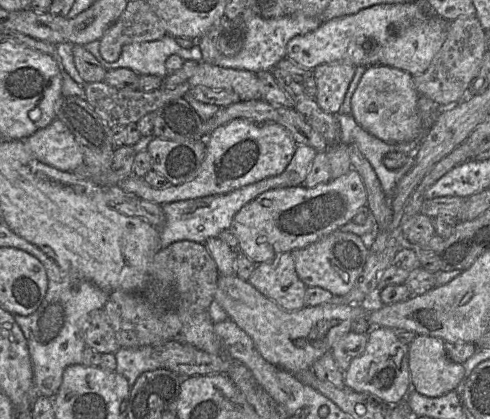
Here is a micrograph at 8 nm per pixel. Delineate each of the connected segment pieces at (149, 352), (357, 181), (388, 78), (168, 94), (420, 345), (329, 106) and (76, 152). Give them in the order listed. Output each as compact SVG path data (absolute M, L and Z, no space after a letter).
M153 346L120 347L115 353L116 372L124 376L130 387L144 372L161 369L160 355Z
M351 169L348 173L312 188L304 185L275 188L261 193L247 203L234 217L231 230L238 239L238 251L256 265L269 262L279 255L302 249L340 229L352 221L360 208L367 205L367 191L360 174Z
M387 65L368 66L352 96L352 115L370 134L390 144L407 143L420 137L419 93L413 76Z
M93 82L86 84L84 91L85 100L88 104L110 128L113 128L137 123L144 115L156 111L166 102L183 97L191 88L188 82L184 82L170 90L159 88L151 92L142 92L139 90L119 89L105 82Z
M417 335L409 345L411 390L427 397L440 397L455 390L464 377L464 364L450 360L444 340Z
M339 62L322 64L313 69L317 85L316 102L328 113L340 113L346 92L354 77L356 66Z
M56 118L23 141L38 161L60 171L72 172L84 164L82 150L73 134Z

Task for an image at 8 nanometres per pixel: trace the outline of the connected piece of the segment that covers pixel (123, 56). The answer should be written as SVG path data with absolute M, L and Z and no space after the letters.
M165 35L159 40L124 45L119 58L114 62L105 61L99 51L99 40L83 46L106 69L128 68L138 75L167 76L165 62L170 55L178 55L184 61L202 62L202 52L197 43L190 49L182 48L175 38Z

